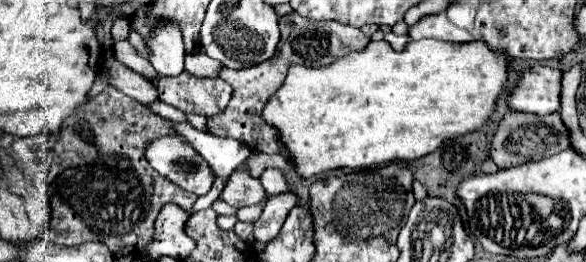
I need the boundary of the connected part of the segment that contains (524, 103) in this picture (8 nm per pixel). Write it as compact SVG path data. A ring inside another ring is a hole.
M535 64L521 76L519 86L513 90L509 98L511 110L531 112L531 114L535 112L539 116L559 112L561 78L563 78L561 70Z

